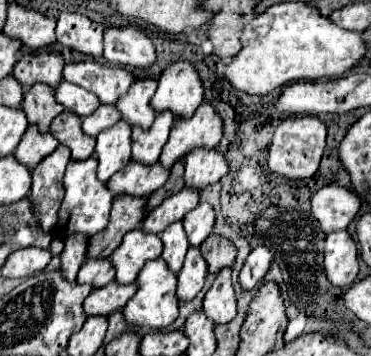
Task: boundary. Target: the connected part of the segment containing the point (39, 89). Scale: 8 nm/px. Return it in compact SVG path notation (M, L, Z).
M32 86L24 92L22 110L30 124L38 126L38 130L44 134L50 128L50 122L56 114L62 112L62 106L54 102L54 88L50 86Z

